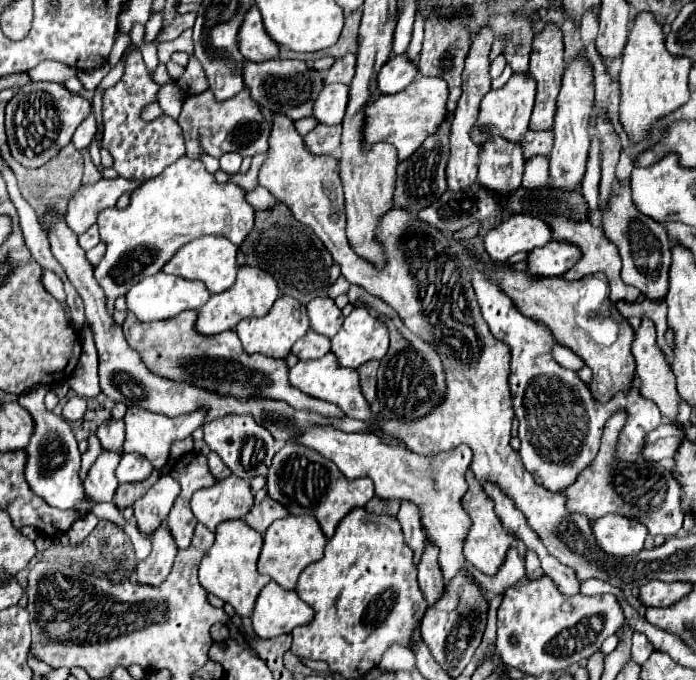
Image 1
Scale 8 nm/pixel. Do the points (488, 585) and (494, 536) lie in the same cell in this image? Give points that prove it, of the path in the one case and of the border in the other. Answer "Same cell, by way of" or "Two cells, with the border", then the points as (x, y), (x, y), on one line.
Two cells, with the border (479, 571), (491, 577), (497, 575), (501, 570), (502, 562), (506, 561), (506, 552), (509, 552), (512, 544), (516, 543)

